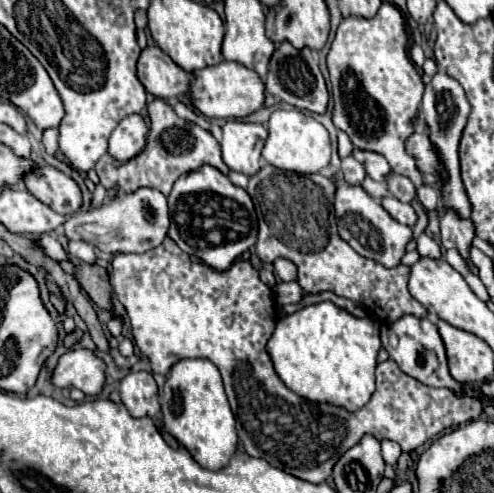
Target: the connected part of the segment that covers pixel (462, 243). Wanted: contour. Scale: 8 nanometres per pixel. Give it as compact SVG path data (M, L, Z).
M446 210L444 218L440 220L440 230L442 230L442 246L448 248L456 248L466 260L468 260L468 246L472 244L474 238L474 228L470 220L458 218L456 212Z

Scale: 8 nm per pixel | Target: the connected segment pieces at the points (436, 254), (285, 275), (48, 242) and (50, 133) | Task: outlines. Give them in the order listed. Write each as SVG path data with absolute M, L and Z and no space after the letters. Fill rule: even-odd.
M422 234L418 240L416 240L416 244L418 244L418 252L420 252L420 256L426 256L426 258L432 258L432 260L438 260L438 258L442 258L442 252L440 252L440 246L432 240L432 238L428 238L426 234Z
M278 258L272 262L274 266L274 272L280 280L284 282L290 282L290 280L296 280L296 266L290 262L290 260L284 260L284 258Z
M46 234L46 236L40 236L38 244L46 250L46 254L48 254L50 258L54 258L54 260L58 260L58 262L62 262L62 260L70 260L70 262L74 264L74 260L72 260L72 258L68 258L68 254L66 254L66 250L62 248L62 244L60 244L58 240L50 238L48 234Z
M48 128L44 130L44 138L42 138L44 146L46 146L46 152L50 156L56 156L58 154L58 128Z

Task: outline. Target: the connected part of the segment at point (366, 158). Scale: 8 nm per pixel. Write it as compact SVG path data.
M354 150L354 158L364 164L368 176L376 182L386 180L386 176L390 174L390 164L386 164L386 158L376 154L376 152L366 152L366 150Z

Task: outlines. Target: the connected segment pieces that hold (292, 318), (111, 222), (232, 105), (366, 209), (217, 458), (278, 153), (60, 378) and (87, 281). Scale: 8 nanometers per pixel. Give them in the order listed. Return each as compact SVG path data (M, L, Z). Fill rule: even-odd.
M316 302L296 310L276 324L266 344L280 380L298 396L356 412L374 392L374 370L380 344L380 324L356 318L332 302Z
M140 188L132 194L118 196L88 212L78 212L76 216L66 220L64 228L70 240L90 242L106 254L116 254L116 252L142 254L162 244L168 232L168 224L170 224L170 216L166 206L166 196L152 188Z
M220 62L210 68L194 70L194 82L190 84L188 98L196 110L208 118L246 118L264 104L264 82L260 76L236 62Z
M344 180L336 182L336 218L338 218L338 232L340 236L364 258L380 262L386 268L394 268L400 264L402 256L406 254L406 244L412 240L412 228L406 224L396 222L380 202L372 200L360 186L350 186Z
M180 360L168 374L160 404L166 432L170 432L194 456L194 460L202 464L202 468L218 470L228 464L238 444L236 420L230 410L220 372L210 364L210 360Z
M274 110L268 124L268 138L262 150L262 158L280 168L290 170L298 174L314 174L320 172L330 162L330 136L326 128L314 120L312 116L300 112L300 110Z
M68 350L60 356L52 382L58 388L78 388L86 396L98 396L106 384L106 362L92 350Z
M76 264L74 276L96 306L102 310L112 310L112 290L106 268L98 264Z

